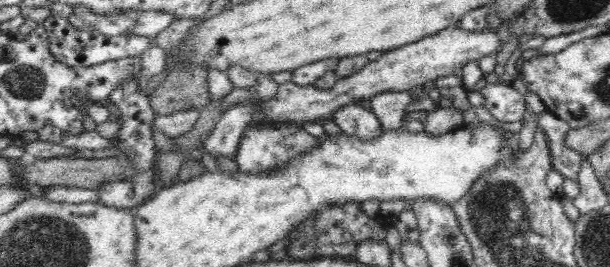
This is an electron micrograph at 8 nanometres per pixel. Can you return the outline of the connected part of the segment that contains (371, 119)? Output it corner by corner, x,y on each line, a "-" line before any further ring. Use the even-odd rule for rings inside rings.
357,103
346,104
332,114
333,121
345,134
359,140
373,141
383,132
381,120
375,112
366,110

